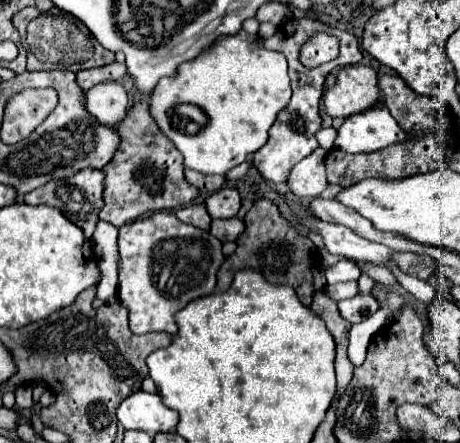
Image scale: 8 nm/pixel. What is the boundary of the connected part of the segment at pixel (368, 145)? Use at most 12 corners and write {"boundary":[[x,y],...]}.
{"boundary":[[386,104],[346,118],[334,148],[368,154],[406,140]]}

